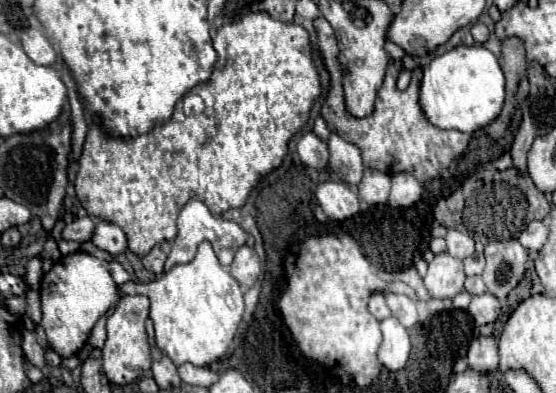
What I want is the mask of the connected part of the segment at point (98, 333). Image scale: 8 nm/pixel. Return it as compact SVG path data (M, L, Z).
M111 307L108 312L103 315L94 326L88 339L88 344L93 348L102 349L102 347L104 346L106 340L106 323L109 316L111 316L114 311L115 307Z

